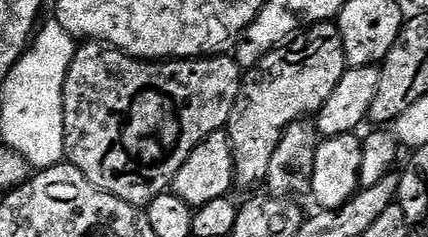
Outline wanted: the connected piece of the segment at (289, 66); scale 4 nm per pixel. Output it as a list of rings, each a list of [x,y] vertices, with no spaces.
[[[322,21],[319,25],[303,29],[286,44],[264,55],[262,62],[243,76],[242,86],[228,122],[234,180],[239,186],[243,185],[244,188],[250,189],[253,185],[261,186],[265,182],[272,155],[276,152],[276,143],[280,143],[283,131],[294,121],[317,115],[320,107],[324,107],[324,103],[328,100],[328,95],[332,95],[336,83],[340,83],[340,79],[346,74],[347,68],[337,24],[334,21]]]

